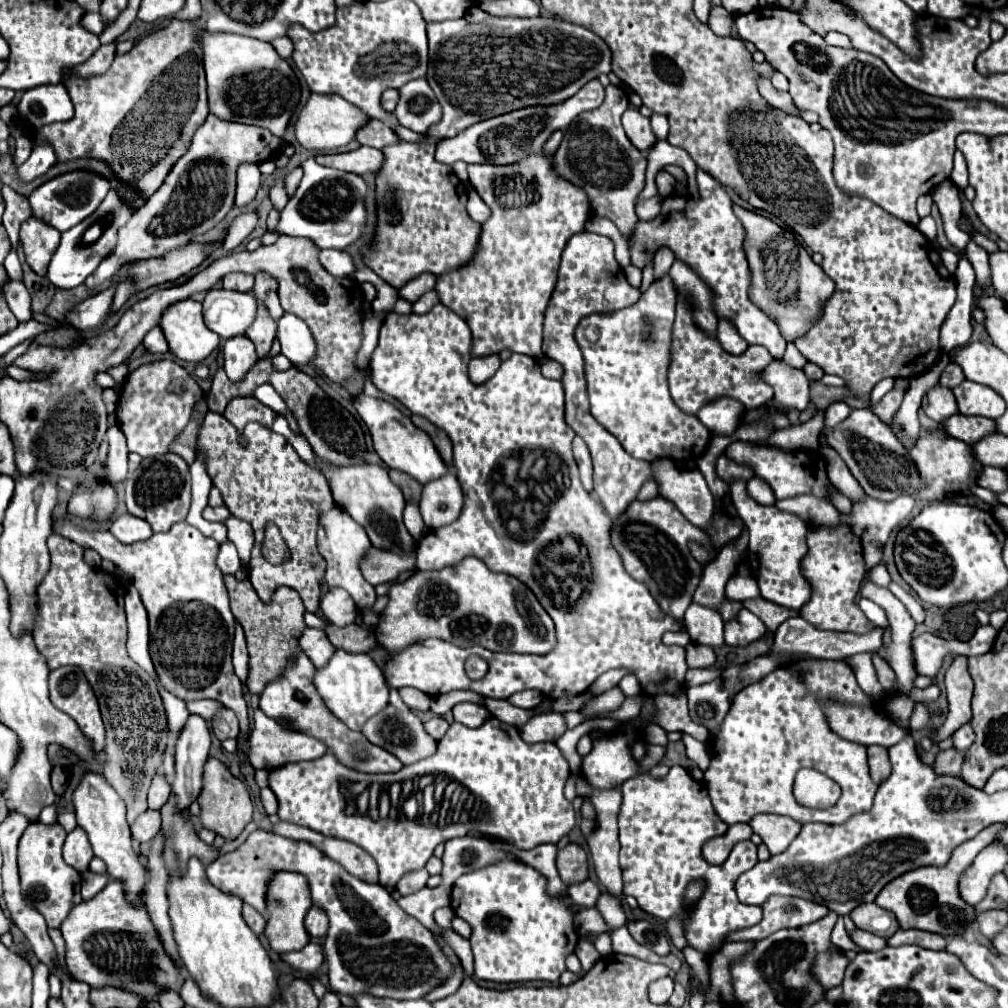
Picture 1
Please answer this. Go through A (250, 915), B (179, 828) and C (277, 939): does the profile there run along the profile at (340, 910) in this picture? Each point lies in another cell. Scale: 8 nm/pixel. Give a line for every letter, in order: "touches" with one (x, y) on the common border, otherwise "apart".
A: touches (254, 908)
B: touches (236, 848)
C: touches (293, 872)

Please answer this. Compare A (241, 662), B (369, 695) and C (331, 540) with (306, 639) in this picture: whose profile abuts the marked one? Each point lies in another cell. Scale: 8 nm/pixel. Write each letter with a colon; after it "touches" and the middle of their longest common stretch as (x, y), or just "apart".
A: apart
B: touches (328, 660)
C: apart

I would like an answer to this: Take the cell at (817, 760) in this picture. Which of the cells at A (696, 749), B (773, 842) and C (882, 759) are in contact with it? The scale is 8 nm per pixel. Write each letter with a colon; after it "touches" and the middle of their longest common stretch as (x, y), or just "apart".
A: touches (711, 756)
B: touches (777, 814)
C: touches (868, 769)

